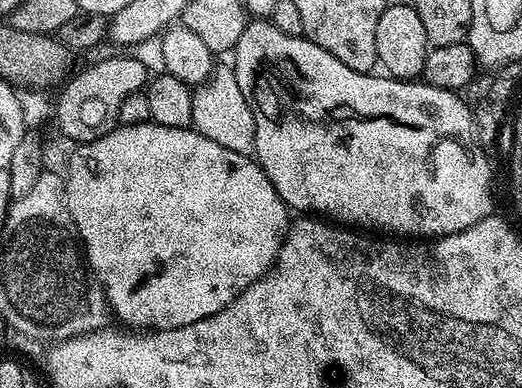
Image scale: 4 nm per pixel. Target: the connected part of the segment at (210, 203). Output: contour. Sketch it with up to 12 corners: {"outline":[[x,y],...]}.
{"outline":[[192,126],[80,144],[65,196],[126,328],[195,325],[291,211]]}

